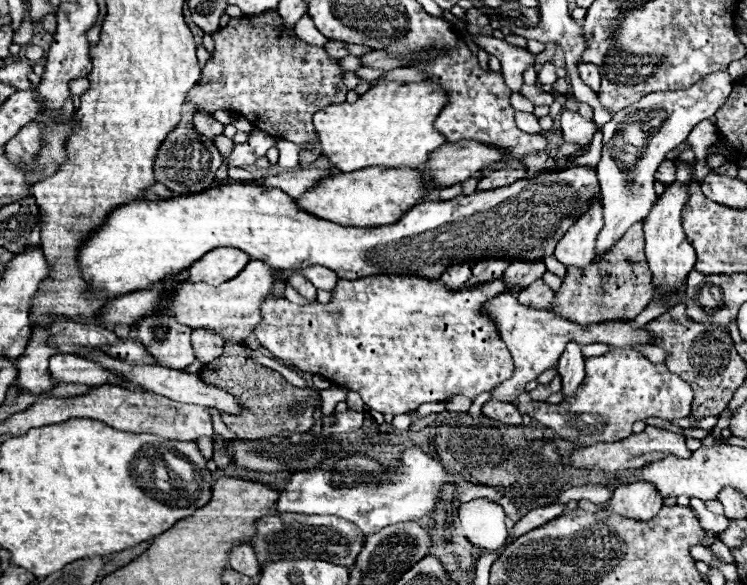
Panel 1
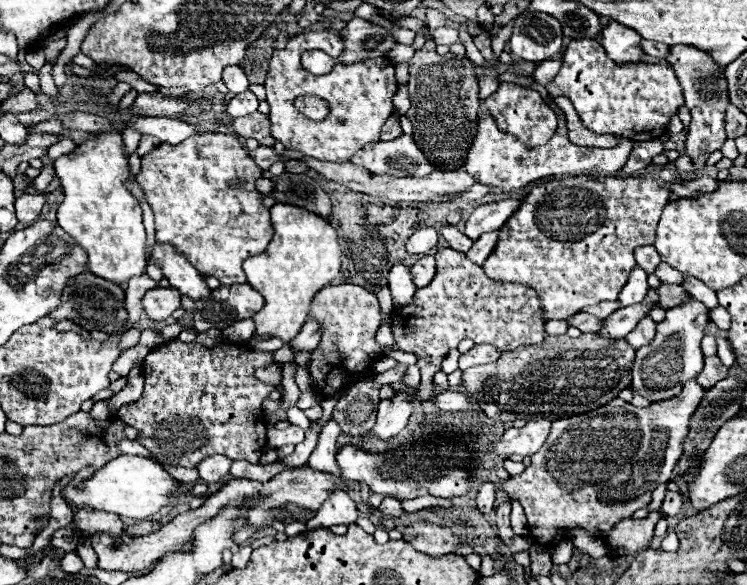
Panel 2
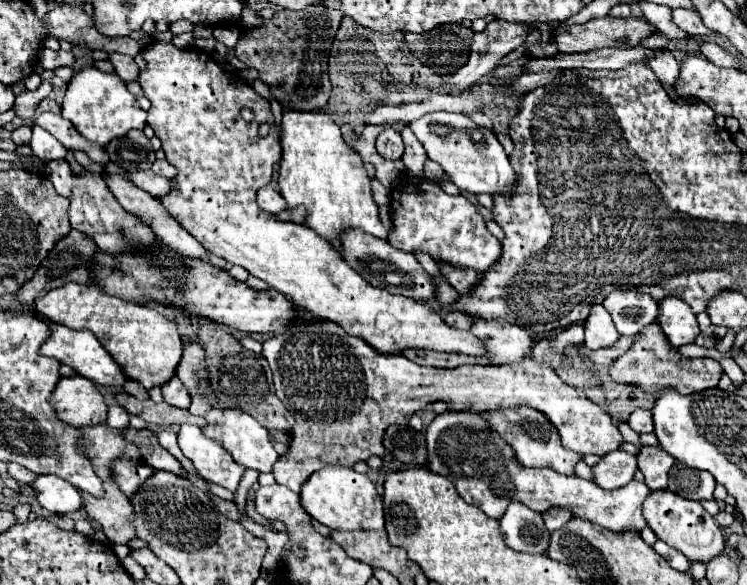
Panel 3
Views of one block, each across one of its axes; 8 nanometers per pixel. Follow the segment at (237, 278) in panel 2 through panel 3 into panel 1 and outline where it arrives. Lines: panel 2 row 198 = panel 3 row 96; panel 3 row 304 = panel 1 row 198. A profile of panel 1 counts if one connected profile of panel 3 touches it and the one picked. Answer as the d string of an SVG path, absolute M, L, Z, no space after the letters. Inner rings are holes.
M376 166L372 170L356 170L352 174L336 174L324 182L320 182L314 190L308 190L304 196L296 200L306 212L342 224L342 226L388 226L398 222L414 204L426 202L430 184L428 176L422 174L422 166L402 166L402 168L386 168Z

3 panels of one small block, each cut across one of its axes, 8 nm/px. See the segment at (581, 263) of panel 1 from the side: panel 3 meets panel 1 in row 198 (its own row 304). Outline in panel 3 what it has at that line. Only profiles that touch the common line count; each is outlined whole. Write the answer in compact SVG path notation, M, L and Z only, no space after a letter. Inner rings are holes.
M602 304L592 306L592 310L590 310L590 314L588 314L586 322L584 322L584 330L586 330L584 344L590 350L608 348L620 338L610 314L606 312L606 308Z

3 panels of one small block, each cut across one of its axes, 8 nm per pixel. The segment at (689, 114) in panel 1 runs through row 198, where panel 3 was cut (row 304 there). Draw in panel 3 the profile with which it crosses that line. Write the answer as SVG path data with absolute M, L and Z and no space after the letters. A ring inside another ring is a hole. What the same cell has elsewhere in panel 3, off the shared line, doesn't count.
M616 290L602 304L610 312L618 332L626 336L638 334L644 326L654 322L658 314L654 298L632 290Z

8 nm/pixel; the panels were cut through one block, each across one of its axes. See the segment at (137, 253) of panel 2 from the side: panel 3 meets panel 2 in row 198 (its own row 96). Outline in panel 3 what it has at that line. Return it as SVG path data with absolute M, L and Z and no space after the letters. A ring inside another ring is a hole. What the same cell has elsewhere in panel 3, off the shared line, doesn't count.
M86 64L80 72L68 82L64 102L62 102L62 116L68 118L84 138L106 146L112 138L124 136L128 130L146 126L146 112L140 108L138 98L128 92L126 84L114 72L102 72L94 64Z

